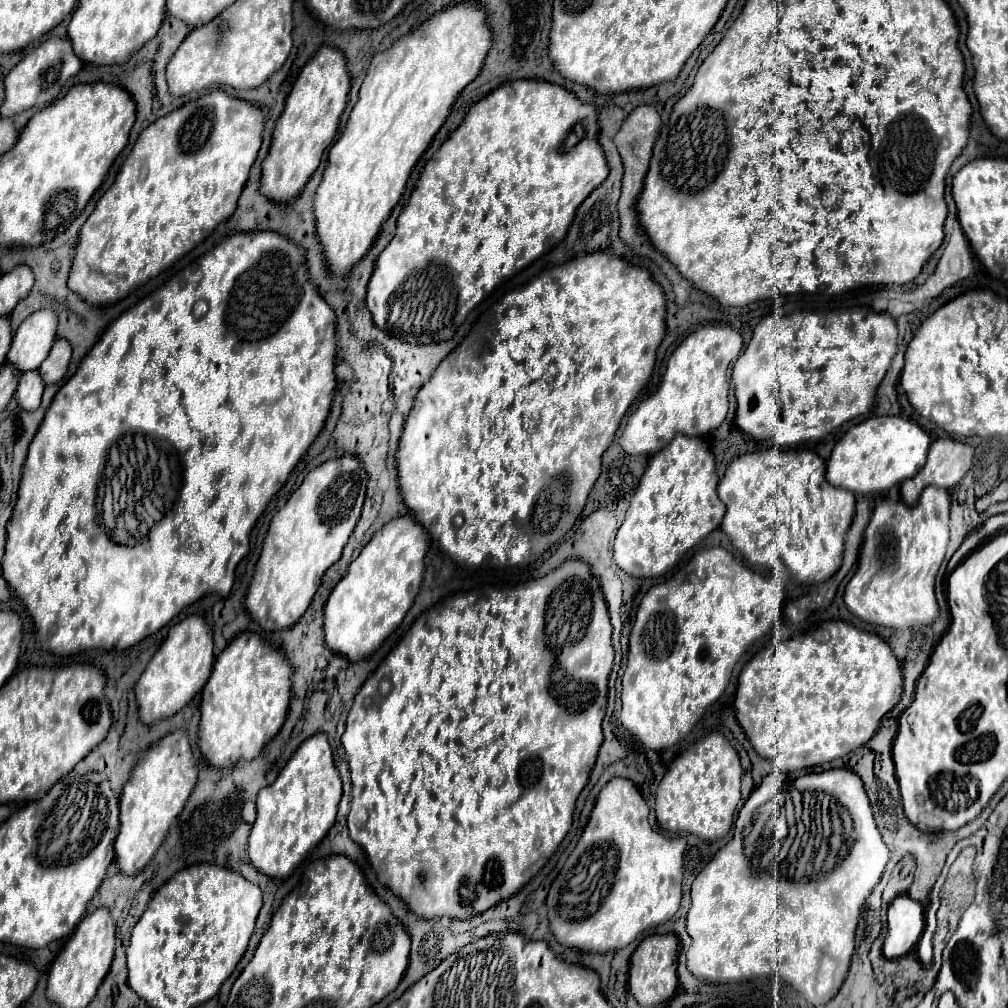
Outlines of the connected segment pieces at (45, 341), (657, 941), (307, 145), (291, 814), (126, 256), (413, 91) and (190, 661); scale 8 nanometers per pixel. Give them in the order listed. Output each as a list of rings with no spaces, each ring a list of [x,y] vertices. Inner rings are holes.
[[[49,309],[35,311],[29,315],[13,335],[11,349],[7,353],[7,363],[19,371],[35,371],[49,355],[51,345],[55,343],[57,317]]]
[[[649,935],[645,937],[635,953],[631,955],[629,969],[629,993],[641,1007],[655,1007],[669,1001],[677,989],[677,957],[679,957],[679,939],[675,935]]]
[[[321,47],[303,67],[285,101],[285,109],[273,129],[273,143],[263,161],[261,193],[273,203],[293,201],[319,167],[325,149],[331,145],[341,113],[347,105],[351,77],[347,73],[345,55],[333,47]]]
[[[325,733],[305,739],[277,779],[257,795],[257,819],[249,835],[249,861],[269,877],[289,877],[303,857],[327,835],[337,817],[341,779]]]
[[[217,89],[145,127],[115,183],[101,195],[95,211],[81,227],[69,289],[89,305],[109,307],[199,245],[221,221],[233,215],[249,169],[261,149],[263,123],[261,109]]]
[[[457,3],[395,41],[393,47],[381,53],[381,57],[373,57],[359,91],[361,97],[349,115],[343,135],[329,151],[329,163],[313,199],[317,235],[327,267],[333,275],[349,275],[351,267],[357,265],[375,243],[391,209],[401,199],[417,159],[445,123],[461,89],[479,75],[489,49],[491,31],[485,19],[485,9],[477,7],[477,3]]]
[[[189,615],[169,629],[167,639],[147,663],[135,685],[139,721],[145,725],[173,717],[205,685],[213,667],[213,633],[203,617]]]

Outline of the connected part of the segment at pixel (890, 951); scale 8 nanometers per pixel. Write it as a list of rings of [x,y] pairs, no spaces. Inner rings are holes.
[[[909,895],[893,899],[887,911],[887,937],[883,943],[885,959],[897,959],[911,953],[925,927],[923,907]]]

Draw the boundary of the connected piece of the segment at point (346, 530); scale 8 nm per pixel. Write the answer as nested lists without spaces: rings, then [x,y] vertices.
[[[357,457],[331,459],[309,471],[285,507],[275,513],[245,597],[247,613],[265,631],[281,631],[301,619],[323,573],[341,557],[359,521],[365,485],[367,473]]]

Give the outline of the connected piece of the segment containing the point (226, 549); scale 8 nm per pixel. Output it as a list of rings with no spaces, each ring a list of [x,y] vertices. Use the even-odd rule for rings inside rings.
[[[275,231],[235,233],[225,237],[219,245],[215,245],[201,259],[197,259],[195,265],[178,271],[161,285],[162,283],[154,292],[111,322],[103,337],[83,357],[77,373],[57,391],[37,435],[31,441],[29,455],[23,465],[19,499],[7,523],[3,577],[7,579],[9,589],[25,603],[29,615],[35,621],[37,647],[53,655],[67,657],[85,649],[125,651],[137,645],[141,639],[157,633],[175,615],[179,615],[181,609],[195,603],[205,593],[227,595],[235,579],[235,567],[249,551],[249,535],[253,525],[265,511],[271,497],[285,485],[289,473],[305,455],[309,445],[315,441],[329,415],[333,389],[337,385],[335,313],[325,303],[325,299],[321,299],[317,287],[309,281],[305,251],[301,247],[287,241],[283,235]],[[145,489],[147,495],[165,495],[165,513],[159,521],[155,519],[147,537],[137,542],[135,493],[145,493]]]

